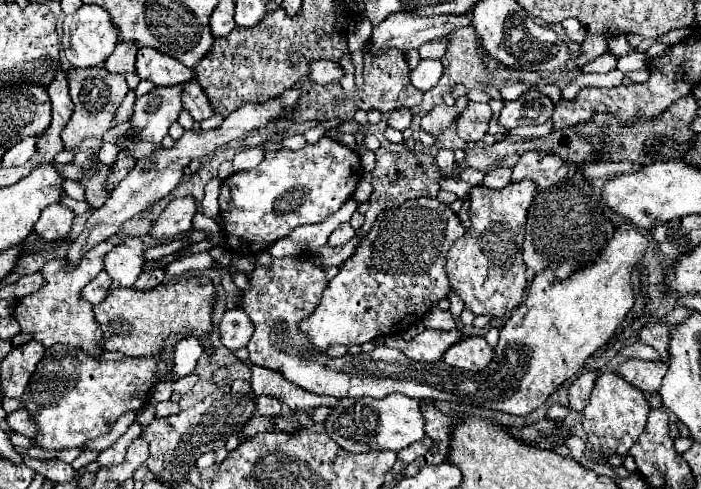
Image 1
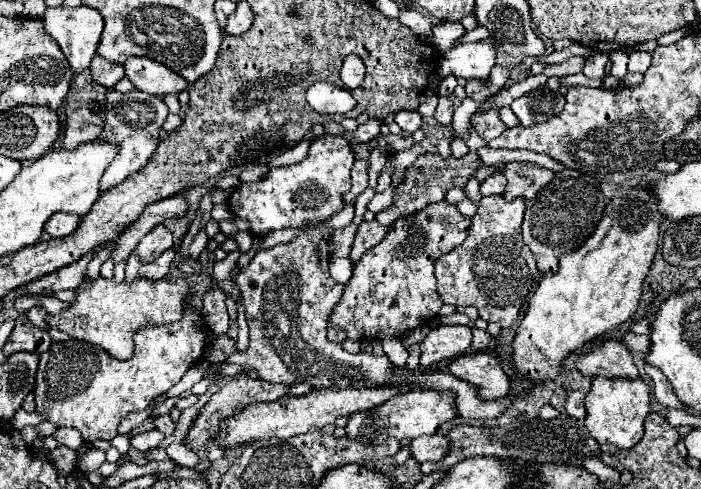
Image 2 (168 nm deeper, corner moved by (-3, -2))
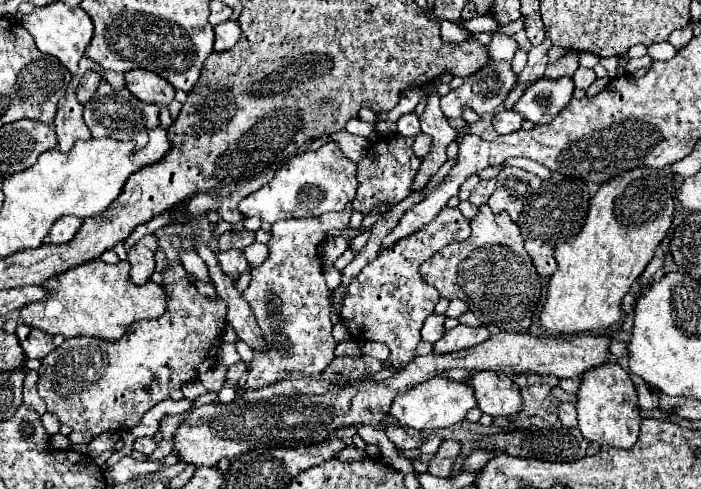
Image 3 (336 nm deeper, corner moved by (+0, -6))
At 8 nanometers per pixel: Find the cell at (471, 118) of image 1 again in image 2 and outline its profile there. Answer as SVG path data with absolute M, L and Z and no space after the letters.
M492 108L484 114L474 114L470 122L472 122L472 128L478 132L478 136L484 142L500 136L506 130L506 124L500 120L500 110L496 110L496 108Z

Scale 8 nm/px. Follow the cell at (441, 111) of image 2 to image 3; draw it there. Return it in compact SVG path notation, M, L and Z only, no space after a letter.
M511 62L491 64L469 76L461 88L441 96L441 112L445 118L459 118L463 106L469 104L477 114L493 114L515 82L517 76L511 70Z

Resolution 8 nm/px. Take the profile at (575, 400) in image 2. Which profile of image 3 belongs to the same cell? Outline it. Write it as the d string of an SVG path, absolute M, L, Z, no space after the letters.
M563 402L559 406L559 418L561 418L563 426L575 428L577 426L577 410L575 410L575 404L573 402Z

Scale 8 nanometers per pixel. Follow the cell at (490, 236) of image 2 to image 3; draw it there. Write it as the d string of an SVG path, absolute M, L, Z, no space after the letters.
M483 204L471 220L471 230L471 236L465 242L445 246L423 262L419 268L421 276L427 284L439 290L441 298L465 300L483 326L503 332L525 330L541 306L545 280L537 274L529 254L523 248L519 226L507 212L493 214L489 204Z

